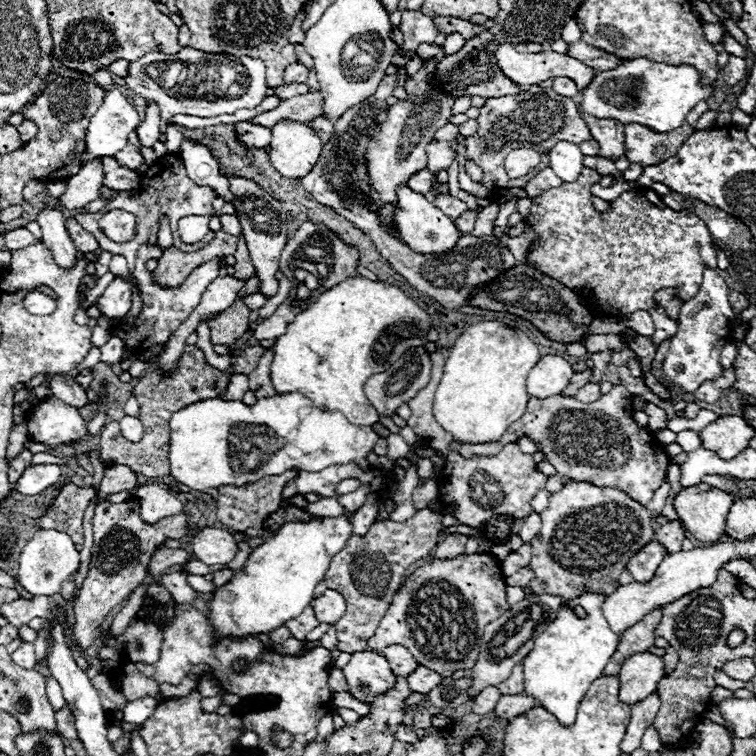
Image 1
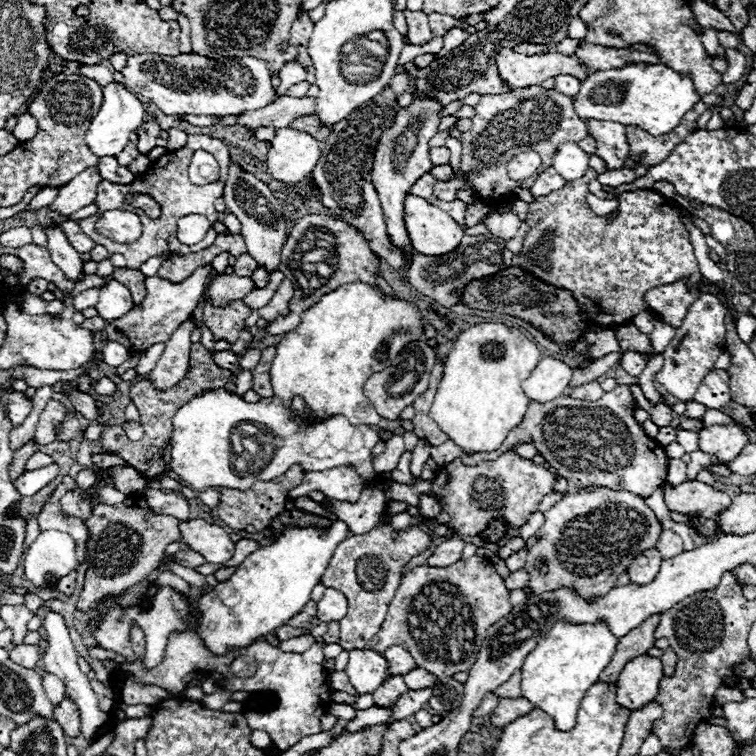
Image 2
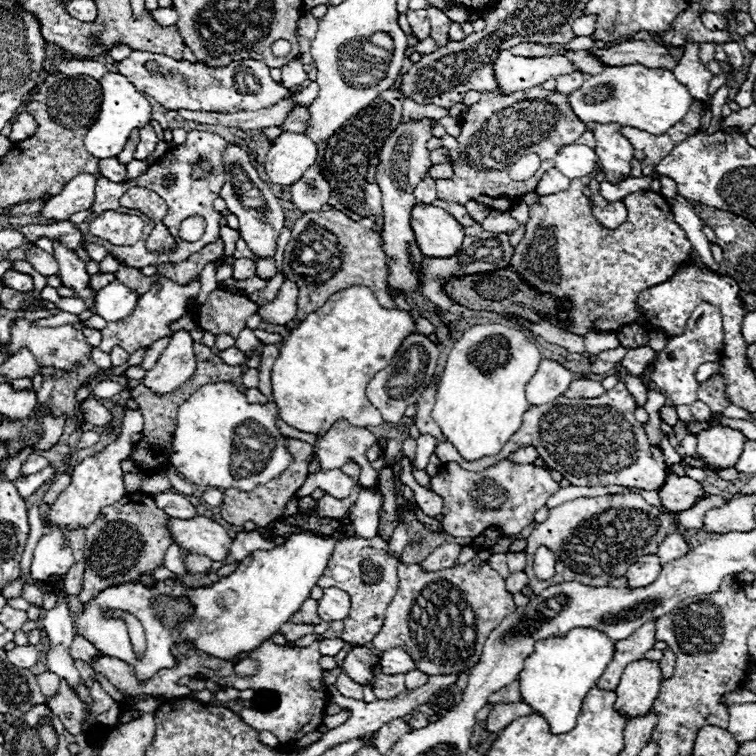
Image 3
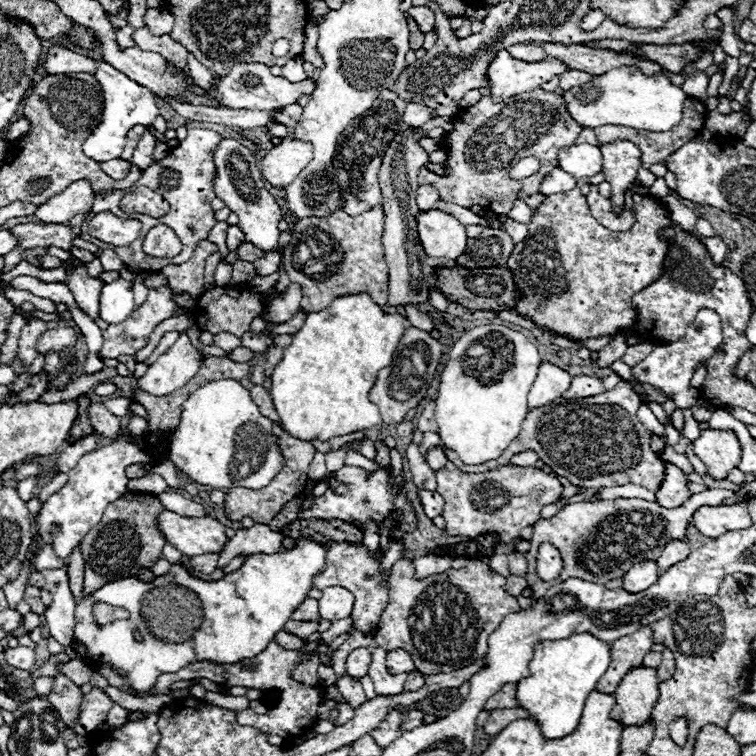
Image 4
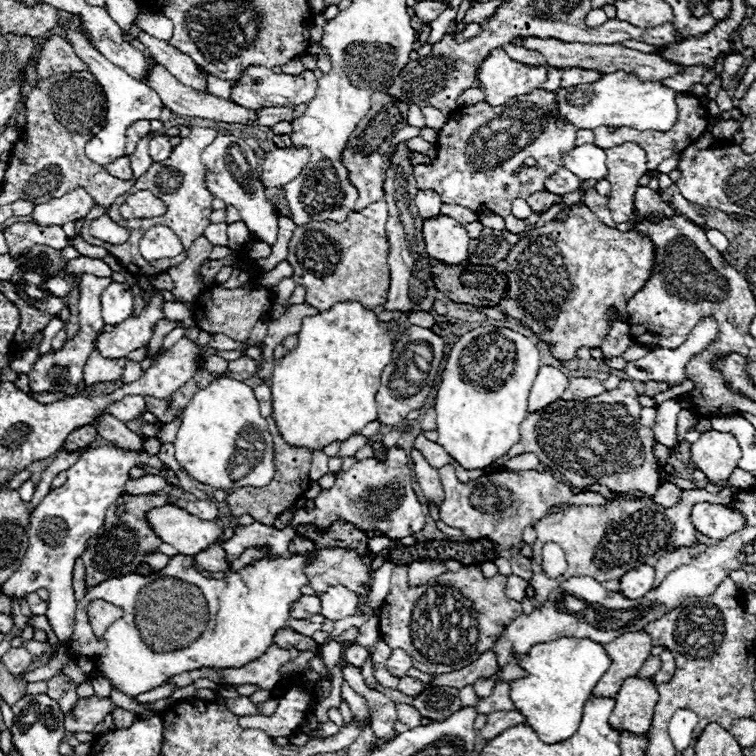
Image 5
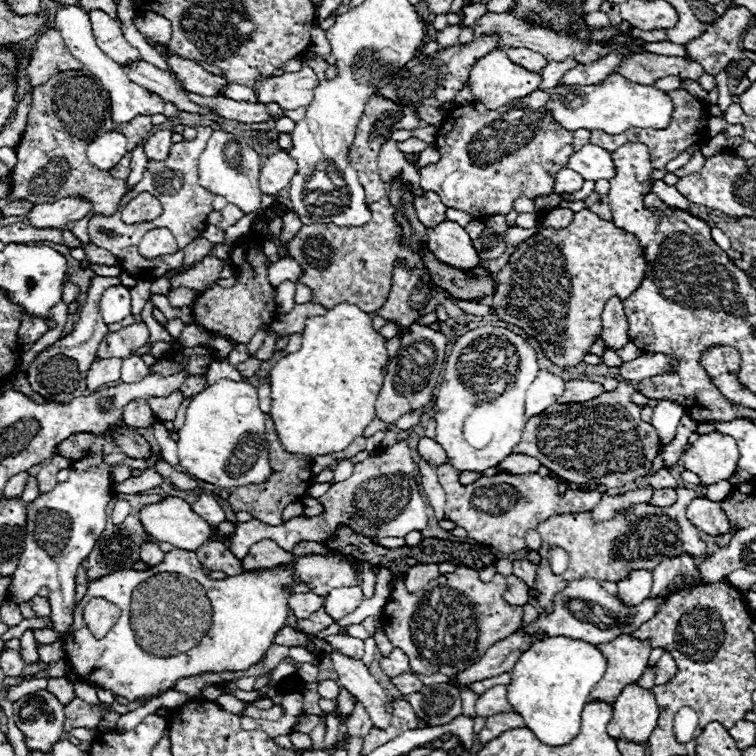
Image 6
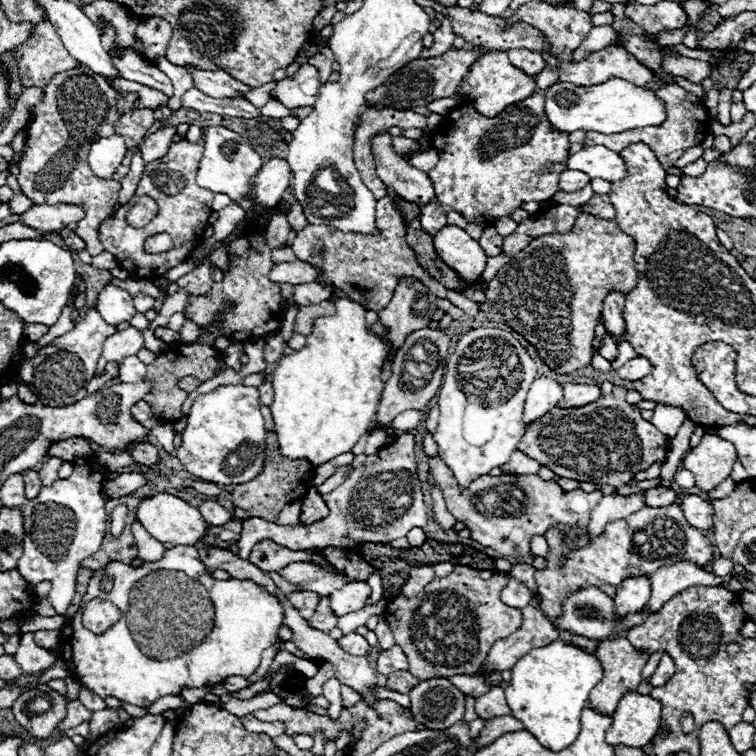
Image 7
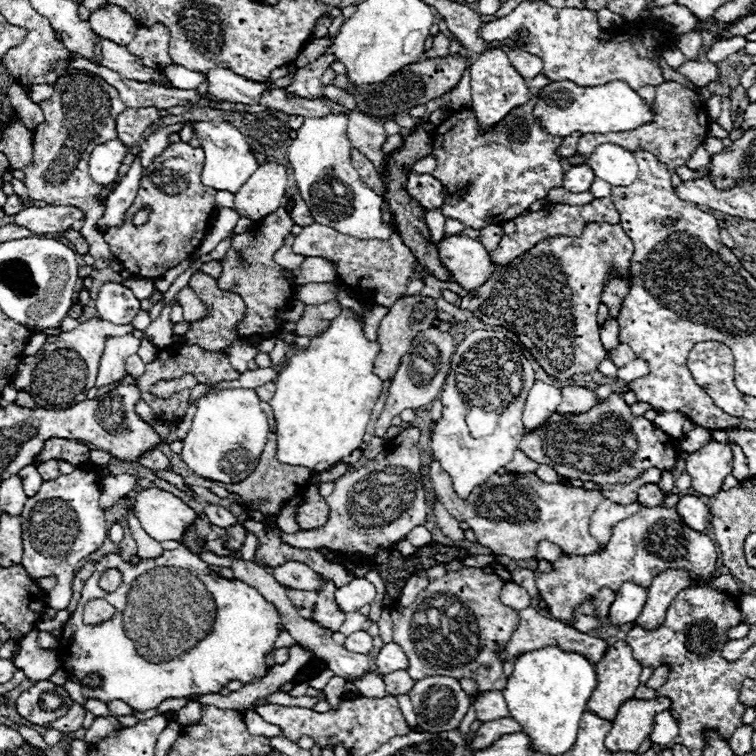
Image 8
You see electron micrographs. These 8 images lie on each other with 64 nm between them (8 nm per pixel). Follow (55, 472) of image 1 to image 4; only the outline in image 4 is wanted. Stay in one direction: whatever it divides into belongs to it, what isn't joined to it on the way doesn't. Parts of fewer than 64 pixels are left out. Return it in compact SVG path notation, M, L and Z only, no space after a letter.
M36 476L26 478L22 482L16 482L16 490L22 496L22 500L30 500L32 494L34 494L34 490L36 490L36 486L38 486L38 478Z

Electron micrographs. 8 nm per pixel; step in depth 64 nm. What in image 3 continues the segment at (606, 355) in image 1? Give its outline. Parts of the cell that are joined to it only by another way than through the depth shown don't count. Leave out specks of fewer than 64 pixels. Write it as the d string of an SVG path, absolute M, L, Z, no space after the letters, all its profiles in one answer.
M588 332L584 335L584 340L585 351L590 354L599 354L620 345L614 332Z

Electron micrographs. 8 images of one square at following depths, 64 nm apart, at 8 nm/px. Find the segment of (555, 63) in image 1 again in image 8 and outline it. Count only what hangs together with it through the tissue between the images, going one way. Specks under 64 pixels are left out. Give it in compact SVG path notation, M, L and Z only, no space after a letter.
M488 50L470 66L470 90L472 90L472 110L476 114L478 124L488 130L496 122L500 122L512 108L524 104L530 100L530 88L526 86L526 80L514 70L504 50Z

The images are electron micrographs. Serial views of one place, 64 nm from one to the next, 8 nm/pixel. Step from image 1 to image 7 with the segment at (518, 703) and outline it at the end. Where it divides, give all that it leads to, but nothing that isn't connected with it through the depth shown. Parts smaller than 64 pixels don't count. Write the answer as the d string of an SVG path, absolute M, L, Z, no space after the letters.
M496 716L496 718L490 718L490 720L486 720L486 724L484 724L476 744L478 746L488 746L496 738L500 738L502 734L516 732L516 730L522 730L522 728L524 728L524 724L518 718L514 718L514 716Z

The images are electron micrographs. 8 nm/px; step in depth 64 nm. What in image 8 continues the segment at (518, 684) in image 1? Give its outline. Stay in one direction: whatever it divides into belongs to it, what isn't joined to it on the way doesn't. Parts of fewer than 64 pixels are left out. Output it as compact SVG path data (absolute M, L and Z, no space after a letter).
M490 690L490 692L482 692L480 696L476 696L474 708L476 708L476 718L480 722L490 722L490 720L510 716L506 700L500 690Z

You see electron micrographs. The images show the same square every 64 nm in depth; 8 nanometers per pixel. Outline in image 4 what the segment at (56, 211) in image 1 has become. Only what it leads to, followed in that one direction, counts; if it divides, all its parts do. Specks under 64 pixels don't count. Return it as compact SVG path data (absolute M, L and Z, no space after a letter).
M80 264L76 268L66 270L66 286L74 294L74 300L78 302L78 306L90 318L96 318L98 316L98 298L100 298L100 290L104 284L98 278L92 278L86 272L86 266Z

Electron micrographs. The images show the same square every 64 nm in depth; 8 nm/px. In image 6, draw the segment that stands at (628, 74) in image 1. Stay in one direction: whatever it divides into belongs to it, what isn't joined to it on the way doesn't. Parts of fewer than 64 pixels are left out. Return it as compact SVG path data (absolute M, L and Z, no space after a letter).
M618 72L592 86L556 86L550 92L548 108L558 124L576 132L578 128L586 130L604 130L608 134L620 134L628 128L654 128L662 130L672 120L672 98L668 92L658 90L656 86L642 86L632 82Z

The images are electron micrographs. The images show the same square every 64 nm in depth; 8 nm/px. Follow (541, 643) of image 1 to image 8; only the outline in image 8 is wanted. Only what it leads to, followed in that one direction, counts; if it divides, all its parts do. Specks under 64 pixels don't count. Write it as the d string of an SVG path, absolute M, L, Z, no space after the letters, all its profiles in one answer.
M544 646L526 652L514 662L514 672L504 688L510 716L522 726L532 746L546 754L562 754L572 748L578 736L578 724L586 704L598 684L596 664L578 652L566 652L558 646Z

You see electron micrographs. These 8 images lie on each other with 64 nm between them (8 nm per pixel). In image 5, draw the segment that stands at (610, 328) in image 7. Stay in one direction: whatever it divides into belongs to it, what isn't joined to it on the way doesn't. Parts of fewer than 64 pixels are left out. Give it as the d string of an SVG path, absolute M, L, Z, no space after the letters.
M614 322L610 334L606 336L606 340L604 340L602 346L600 346L602 358L606 360L606 358L622 356L630 344L632 344L632 338L630 338L630 328L628 328L628 324Z

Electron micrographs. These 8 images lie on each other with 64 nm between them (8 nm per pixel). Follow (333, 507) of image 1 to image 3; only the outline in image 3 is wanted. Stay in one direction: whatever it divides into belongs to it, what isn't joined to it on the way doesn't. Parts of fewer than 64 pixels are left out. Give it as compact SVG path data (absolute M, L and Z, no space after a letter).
M362 490L358 494L358 500L350 508L348 524L354 528L356 536L374 538L374 532L378 532L378 512L382 508L382 496L370 490Z

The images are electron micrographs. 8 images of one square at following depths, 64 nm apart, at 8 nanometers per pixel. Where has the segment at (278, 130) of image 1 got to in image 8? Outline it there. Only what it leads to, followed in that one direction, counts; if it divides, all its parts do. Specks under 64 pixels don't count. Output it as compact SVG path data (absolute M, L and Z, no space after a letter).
M266 162L238 190L234 208L250 220L260 220L280 208L286 186L288 170L278 162Z

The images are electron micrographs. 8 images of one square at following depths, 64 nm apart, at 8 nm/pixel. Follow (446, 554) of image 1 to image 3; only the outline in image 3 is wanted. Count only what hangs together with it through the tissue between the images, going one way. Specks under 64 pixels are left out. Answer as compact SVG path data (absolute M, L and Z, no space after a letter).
M446 542L442 546L438 546L420 566L428 572L434 572L434 570L444 570L444 568L452 568L460 556L460 550L462 546L460 544L452 544L452 542Z

